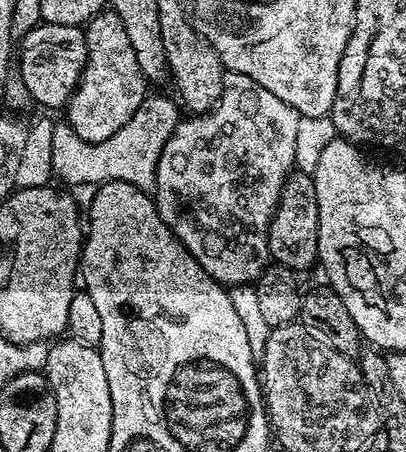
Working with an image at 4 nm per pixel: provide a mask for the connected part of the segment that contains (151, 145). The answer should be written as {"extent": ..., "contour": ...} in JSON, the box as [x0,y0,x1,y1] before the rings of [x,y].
{"extent":[52,95,180,190],"contour":[[[147,95],[140,110],[136,110],[136,114],[132,114],[132,118],[128,118],[128,122],[120,126],[112,138],[99,144],[84,142],[65,122],[55,123],[52,130],[54,176],[66,184],[97,186],[123,180],[143,190],[153,189],[160,156],[180,119],[179,105],[171,100],[166,96]]]}

